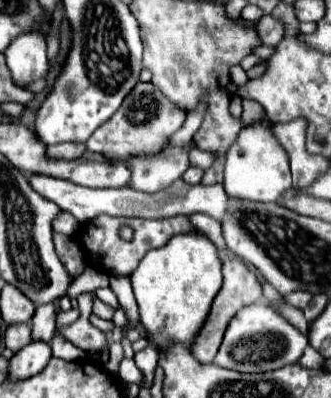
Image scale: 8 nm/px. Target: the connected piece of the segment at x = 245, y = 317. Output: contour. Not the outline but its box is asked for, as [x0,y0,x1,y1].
[214,303,308,373]

